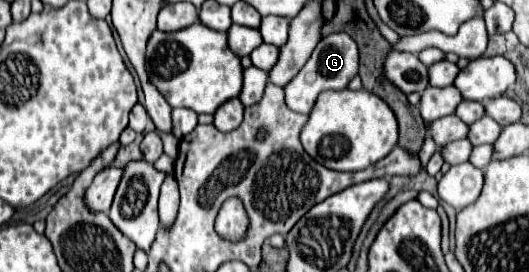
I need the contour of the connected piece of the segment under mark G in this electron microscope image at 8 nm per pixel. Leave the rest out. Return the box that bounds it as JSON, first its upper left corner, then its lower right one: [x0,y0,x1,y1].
[285,33,359,113]

